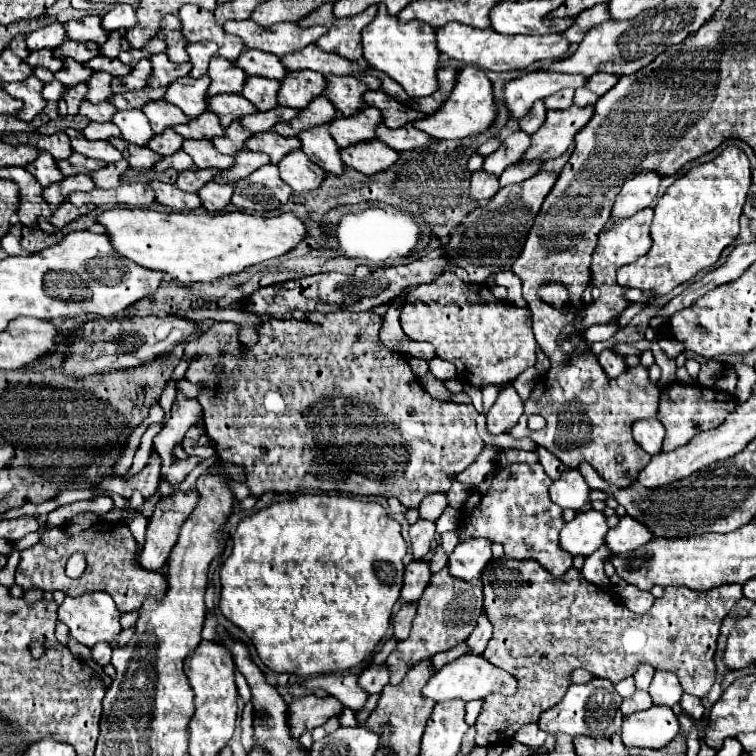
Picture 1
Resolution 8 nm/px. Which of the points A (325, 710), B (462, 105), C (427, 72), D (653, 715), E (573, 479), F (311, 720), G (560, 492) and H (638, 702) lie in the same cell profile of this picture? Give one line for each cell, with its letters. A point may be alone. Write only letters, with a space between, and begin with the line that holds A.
A F
B
C
D
E G
H

